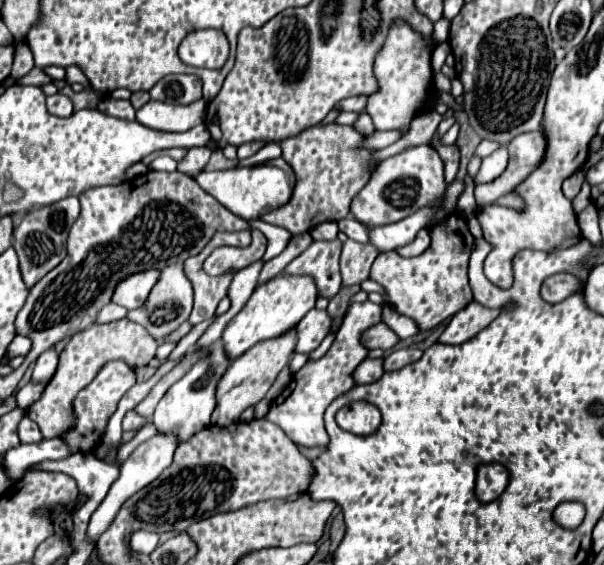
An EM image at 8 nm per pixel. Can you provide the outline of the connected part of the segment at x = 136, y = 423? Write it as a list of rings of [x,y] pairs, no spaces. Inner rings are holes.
[[[128,411],[124,421],[122,421],[122,429],[124,431],[130,431],[130,429],[136,429],[136,427],[142,427],[146,423],[144,417],[140,417],[136,411]]]

